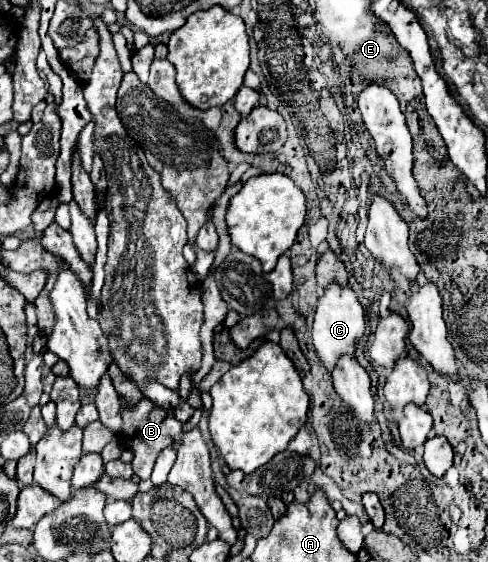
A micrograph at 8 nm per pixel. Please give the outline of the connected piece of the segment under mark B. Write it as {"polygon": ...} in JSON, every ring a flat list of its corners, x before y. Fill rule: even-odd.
{"polygon":[[120,397,120,415,122,415,122,429,118,433,118,437,122,439,124,447,132,451,132,469,140,479,150,479,152,467,156,457,168,447,176,451,176,463,170,471,170,483,178,485,182,489,186,489,188,493,192,493,198,509,202,511,202,515,206,517,206,521,218,529,218,537,224,539,226,543,234,545,236,543,236,529,232,527,232,517,228,515,222,499,216,493,216,485,212,479,212,469,210,469,210,453,208,447,200,435,198,427,192,427,188,431,184,431,184,423,180,423,174,417,174,411,166,411,162,407,158,407,154,401,142,397,136,405,130,405,124,397],[128,431,130,431,130,441,128,441]]}

